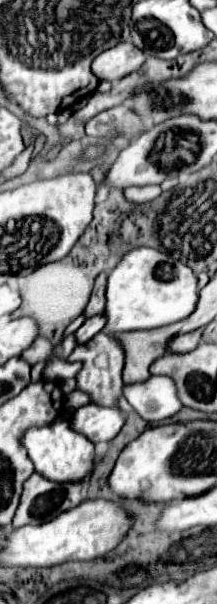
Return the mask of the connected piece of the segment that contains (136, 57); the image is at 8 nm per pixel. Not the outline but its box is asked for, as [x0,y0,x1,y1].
[92,43,146,81]

